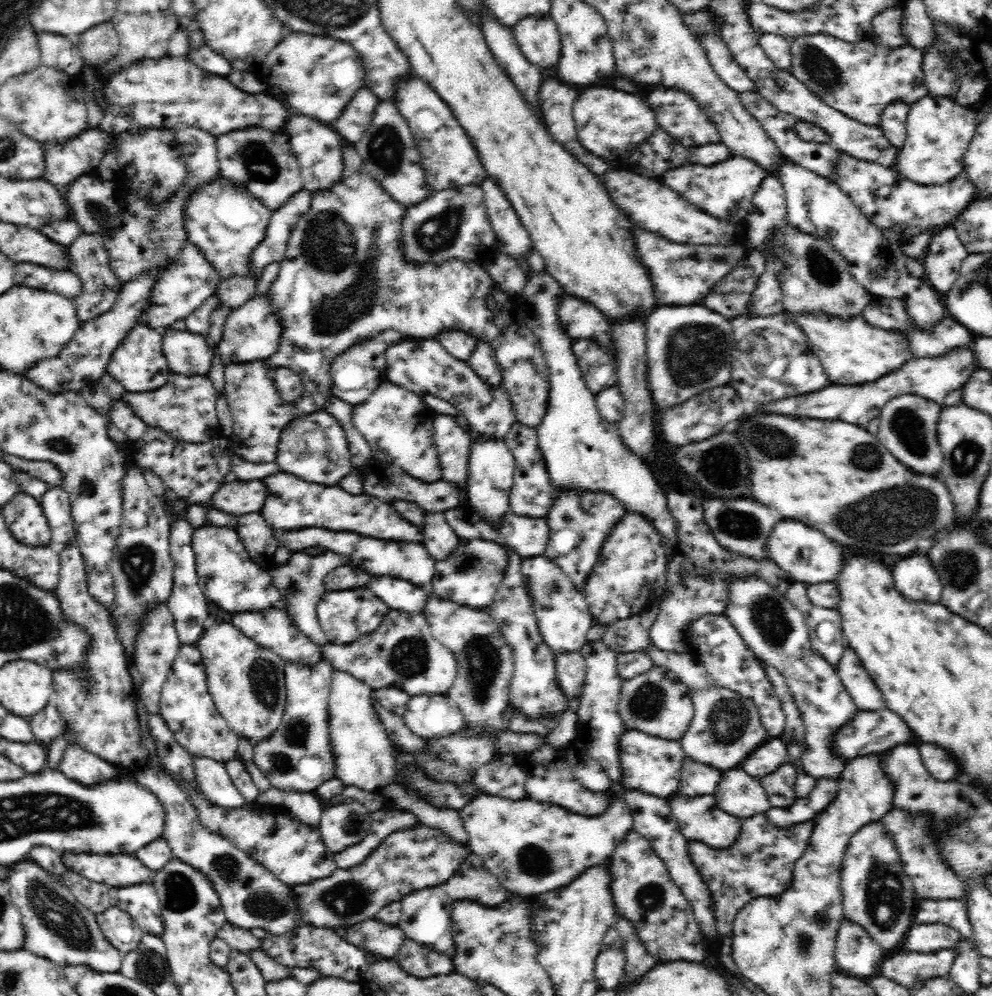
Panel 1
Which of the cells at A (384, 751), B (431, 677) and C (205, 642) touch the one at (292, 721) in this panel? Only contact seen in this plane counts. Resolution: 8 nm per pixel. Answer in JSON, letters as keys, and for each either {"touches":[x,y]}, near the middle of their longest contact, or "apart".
{"A":{"touches":[328,725]},"B":{"touches":[329,663]},"C":{"touches":[284,707]}}

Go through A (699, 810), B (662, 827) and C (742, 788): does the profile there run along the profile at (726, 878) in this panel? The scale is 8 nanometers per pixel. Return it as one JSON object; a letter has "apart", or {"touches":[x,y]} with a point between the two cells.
{"A":{"touches":[720,847]},"B":{"touches":[705,884]},"C":{"touches":[753,815]}}

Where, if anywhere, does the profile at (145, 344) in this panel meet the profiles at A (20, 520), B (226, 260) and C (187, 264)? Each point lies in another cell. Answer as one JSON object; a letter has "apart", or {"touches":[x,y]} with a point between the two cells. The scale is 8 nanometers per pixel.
{"A":"apart","B":"apart","C":{"touches":[148,326]}}

